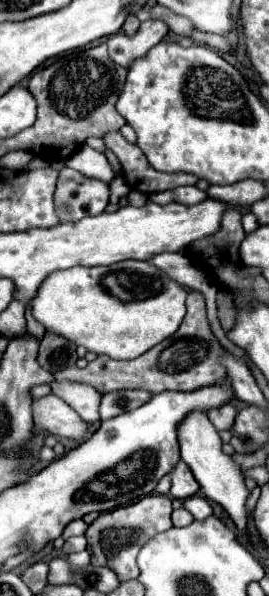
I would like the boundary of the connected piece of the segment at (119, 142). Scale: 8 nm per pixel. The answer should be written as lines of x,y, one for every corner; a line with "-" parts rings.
108,132
104,136
104,144
106,148
110,148
122,166
122,176
126,180
126,184
142,194
154,194
154,192
164,192
164,190
172,190
184,184
196,184
198,178
194,174
168,174
168,172
158,172
154,170
144,152
136,146
126,142
126,138
120,132

